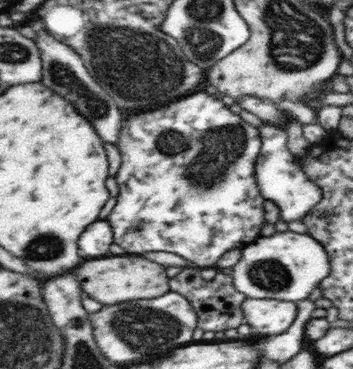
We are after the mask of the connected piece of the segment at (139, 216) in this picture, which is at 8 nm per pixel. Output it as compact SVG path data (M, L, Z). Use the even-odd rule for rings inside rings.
M198 92L175 101L172 106L166 106L161 110L146 112L146 114L134 114L128 120L124 120L124 126L120 128L120 131L121 140L116 146L122 155L122 166L120 166L115 178L119 185L122 184L120 186L122 192L117 198L122 202L116 204L108 222L114 226L116 244L120 244L126 252L130 252L130 254L144 254L144 252L152 252L152 250L154 252L174 252L174 254L180 254L182 258L186 258L202 268L208 268L208 266L216 264L216 260L227 250L241 249L243 245L249 245L259 237L260 228L264 225L263 202L265 200L260 195L256 181L254 181L254 162L256 162L261 146L259 131L255 126L244 122L236 114L232 114L230 110L226 110L220 100L206 96L206 92Z

